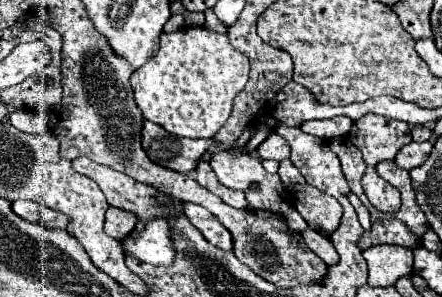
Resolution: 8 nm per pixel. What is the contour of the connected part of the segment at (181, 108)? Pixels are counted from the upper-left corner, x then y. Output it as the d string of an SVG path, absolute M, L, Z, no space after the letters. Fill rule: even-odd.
M181 27L175 33L161 33L161 45L157 55L131 75L131 87L135 91L137 107L141 109L145 119L161 125L175 137L207 139L215 135L215 131L219 131L225 119L231 115L233 99L245 87L247 75L249 61L243 53L235 51L227 43L227 35L207 31L203 27Z

